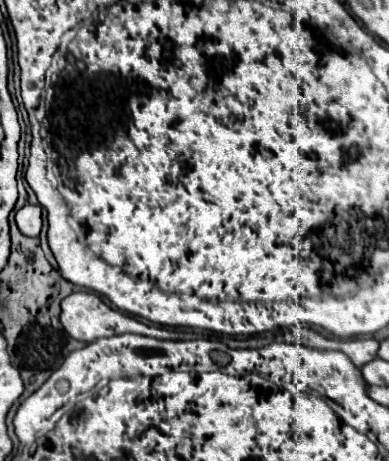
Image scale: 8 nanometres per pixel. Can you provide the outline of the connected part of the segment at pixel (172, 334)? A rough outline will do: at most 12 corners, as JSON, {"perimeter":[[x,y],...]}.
{"perimeter":[[92,292],[62,300],[60,322],[82,342],[114,334],[190,340],[190,332],[146,326]]}

